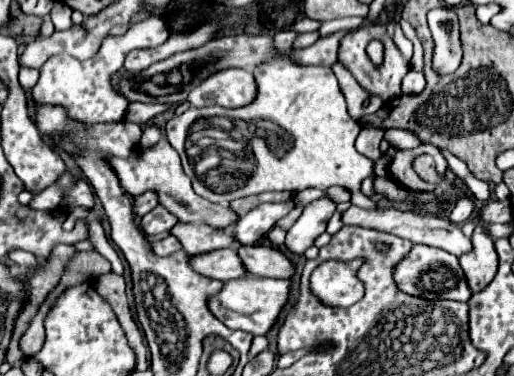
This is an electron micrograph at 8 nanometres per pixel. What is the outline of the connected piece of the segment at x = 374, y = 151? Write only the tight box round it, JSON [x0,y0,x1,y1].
[356,127,382,161]

